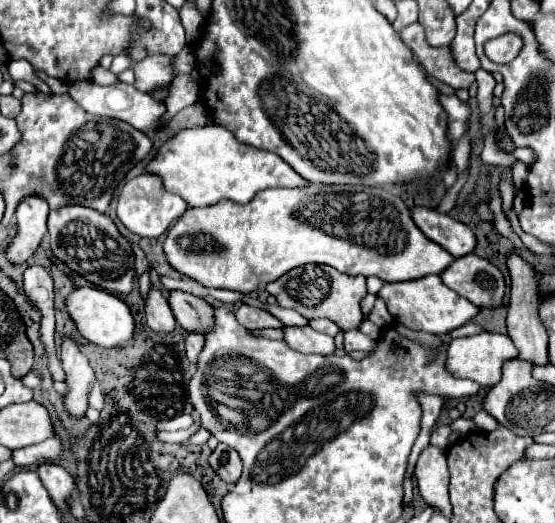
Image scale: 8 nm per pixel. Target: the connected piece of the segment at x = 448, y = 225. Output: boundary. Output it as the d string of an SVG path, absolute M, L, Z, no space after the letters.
M410 207L412 221L416 227L428 235L430 241L444 247L450 255L460 257L472 253L476 245L476 237L470 227L466 227L460 221L454 221L446 213L438 213L436 209L428 207Z

